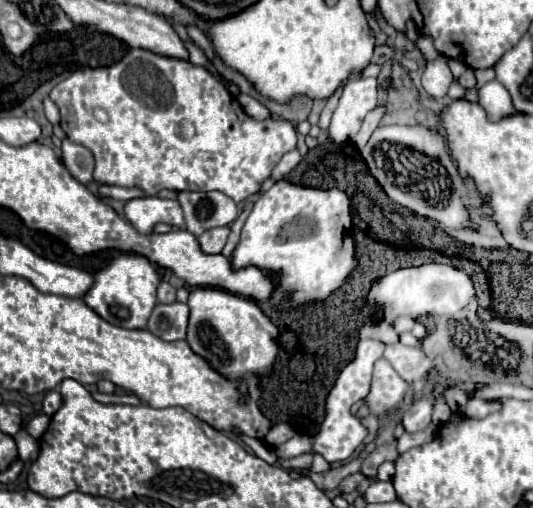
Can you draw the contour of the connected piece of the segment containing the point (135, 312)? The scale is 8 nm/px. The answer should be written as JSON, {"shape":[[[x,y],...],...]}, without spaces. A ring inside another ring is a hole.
{"shape":[[[123,253],[113,259],[105,269],[95,273],[95,283],[85,295],[85,303],[111,325],[123,329],[147,329],[147,321],[157,305],[157,287],[161,283],[159,273],[143,255]]]}

